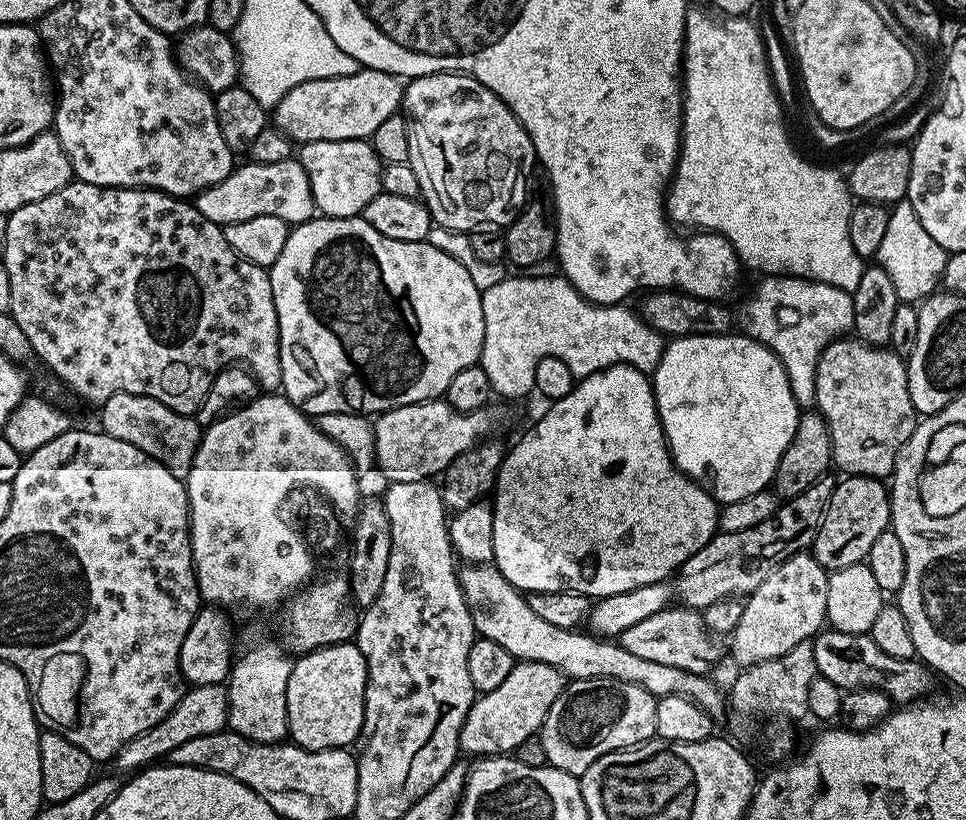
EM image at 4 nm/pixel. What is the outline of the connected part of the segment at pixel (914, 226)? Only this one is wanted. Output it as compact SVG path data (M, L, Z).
M906 198L895 205L888 218L886 238L882 238L878 264L890 274L901 301L920 302L933 295L941 283L948 258L949 253L945 252L942 246L938 246L938 242L934 242L934 238L926 234L926 226L918 222L914 206L910 206Z

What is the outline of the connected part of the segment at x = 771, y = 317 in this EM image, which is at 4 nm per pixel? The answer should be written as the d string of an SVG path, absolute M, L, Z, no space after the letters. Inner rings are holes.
M769 276L756 288L752 297L744 304L742 314L739 313L744 328L743 333L752 340L766 345L783 364L787 378L790 380L791 393L802 410L811 409L816 402L817 364L822 350L833 340L847 335L853 329L854 306L851 293L840 287L817 280L802 279L798 276Z

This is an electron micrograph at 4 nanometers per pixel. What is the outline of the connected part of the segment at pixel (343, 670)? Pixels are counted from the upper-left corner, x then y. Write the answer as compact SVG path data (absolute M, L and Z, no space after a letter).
M345 642L305 652L299 659L292 665L290 682L286 686L286 714L291 743L308 752L355 745L359 741L364 721L364 691L368 681L368 667L362 650L358 650L355 642Z

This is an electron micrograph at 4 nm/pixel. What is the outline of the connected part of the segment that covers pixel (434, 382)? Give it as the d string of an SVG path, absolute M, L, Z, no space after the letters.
M363 215L346 218L313 218L297 224L289 231L282 254L272 263L268 272L274 294L274 310L278 314L280 331L280 388L289 402L312 418L331 412L354 412L357 414L379 414L402 406L422 404L425 400L443 397L458 370L473 367L479 361L484 341L484 319L482 318L482 291L474 284L466 268L454 258L436 248L435 243L398 242L386 238L366 222Z

